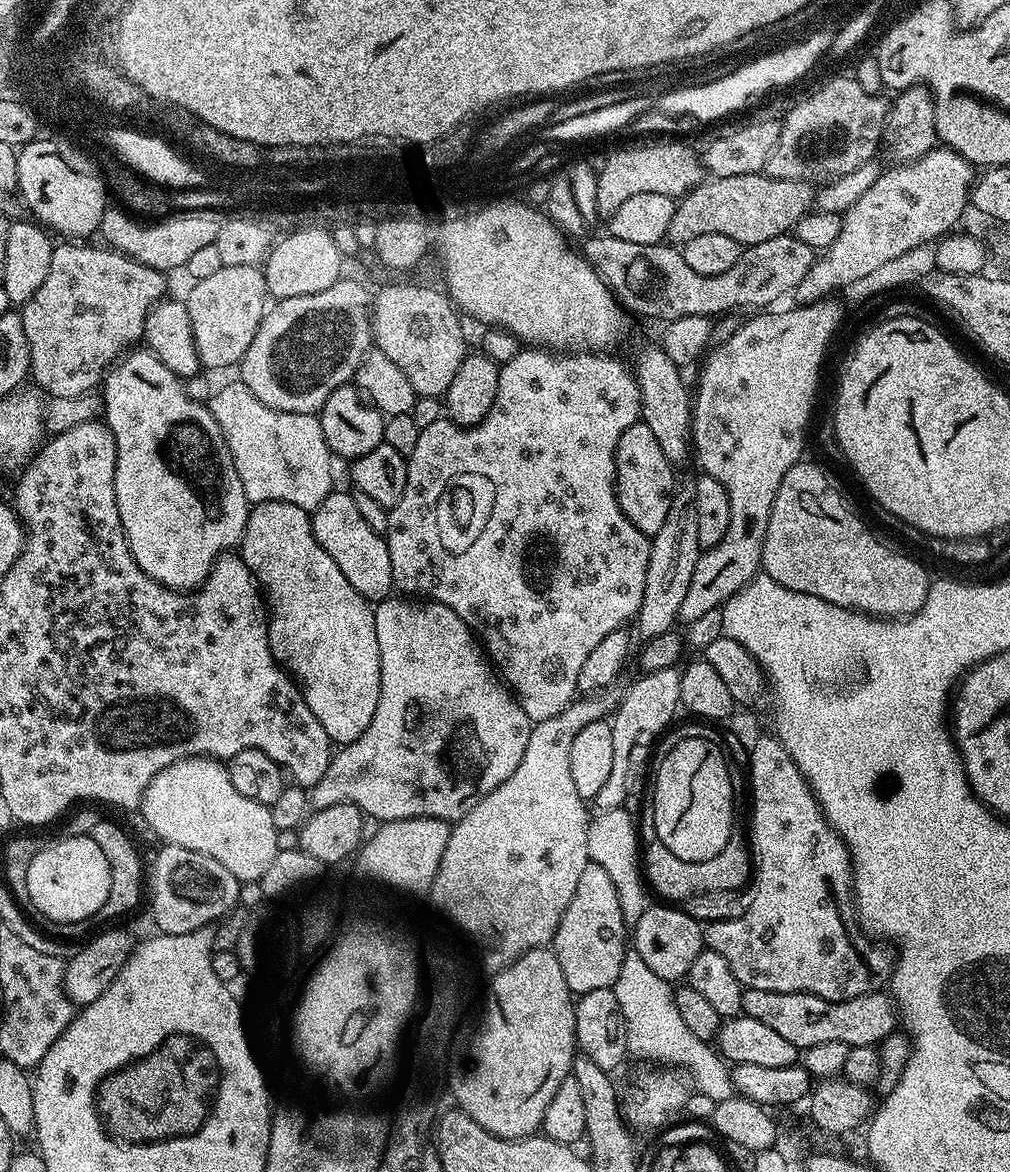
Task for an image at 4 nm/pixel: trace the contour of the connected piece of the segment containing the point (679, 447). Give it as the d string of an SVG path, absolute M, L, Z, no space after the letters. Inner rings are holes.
M659 346L648 348L634 363L634 375L640 387L642 421L650 426L662 452L673 466L689 459L692 447L692 406L690 388L684 385L684 376L679 372L677 361L671 360Z

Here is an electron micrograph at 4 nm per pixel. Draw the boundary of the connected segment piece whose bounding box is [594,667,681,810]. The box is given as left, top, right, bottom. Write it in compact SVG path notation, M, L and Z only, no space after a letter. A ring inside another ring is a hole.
M679 667L644 672L625 690L624 697L618 700L610 720L614 734L614 759L606 783L596 795L594 804L597 809L621 807L626 798L626 786L630 778L644 763L649 763L657 743L655 740L663 734L664 727L675 718L676 708L681 707L680 674Z

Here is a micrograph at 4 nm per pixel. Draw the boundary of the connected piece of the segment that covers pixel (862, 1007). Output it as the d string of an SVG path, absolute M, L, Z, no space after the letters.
M745 988L742 998L743 1015L758 1018L782 1038L794 1042L797 1050L819 1049L822 1042L840 1042L853 1048L879 1045L895 1028L898 1028L898 1009L891 997L880 990L862 994L849 1000L827 1000L809 992L775 992Z

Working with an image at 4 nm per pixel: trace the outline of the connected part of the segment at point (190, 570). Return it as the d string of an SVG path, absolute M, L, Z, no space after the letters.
M132 350L120 357L112 365L102 381L103 423L107 424L110 434L116 443L116 465L114 466L114 494L118 502L118 514L122 518L122 530L126 534L126 542L130 546L130 554L134 562L152 580L157 580L163 588L175 588L178 592L195 590L203 584L210 574L214 562L219 556L235 549L246 530L246 522L250 505L246 498L246 490L242 490L242 478L238 478L238 470L234 470L234 458L230 458L230 450L222 438L222 430L218 422L214 422L214 414L208 409L207 403L200 403L187 393L185 381L175 376L153 352L147 350Z

